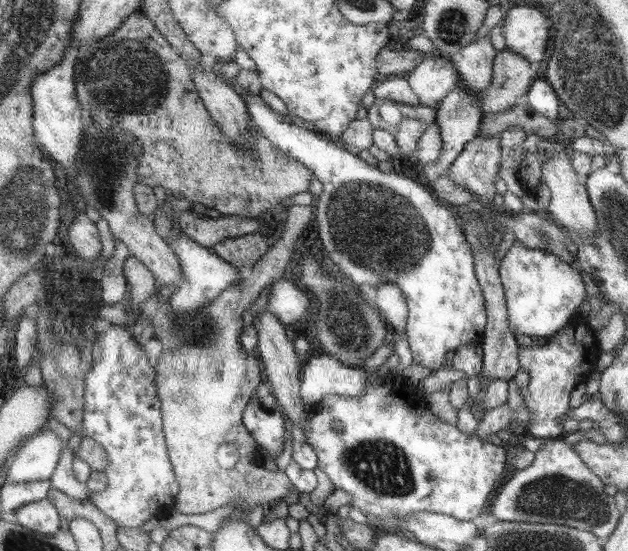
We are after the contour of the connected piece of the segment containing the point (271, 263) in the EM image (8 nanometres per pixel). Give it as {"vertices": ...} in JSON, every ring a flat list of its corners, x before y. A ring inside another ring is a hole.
{"vertices":[[295,204,286,211,284,219,276,234,271,238,268,251,262,259,253,265,247,276,235,285,227,287,222,293,197,311,189,315,174,315,170,300,159,309,156,295,139,303,135,312,139,317,145,317,152,323,155,337,163,343,162,354,156,365,156,385,160,394,161,411,164,417,165,440,168,441,169,455,176,471,181,491,176,495,174,511,185,515,205,514,217,510,224,505,233,503,237,510,252,511,257,506,270,508,278,501,284,500,293,483,282,470,275,472,276,477,270,477,270,470,256,465,256,440,244,425,244,412,252,401,257,389,262,385,260,369,256,357,248,357,242,344,243,324,242,313,248,310,258,299,266,285,273,284,283,278,290,257,296,251,298,238,308,226,312,217,312,206]]}

